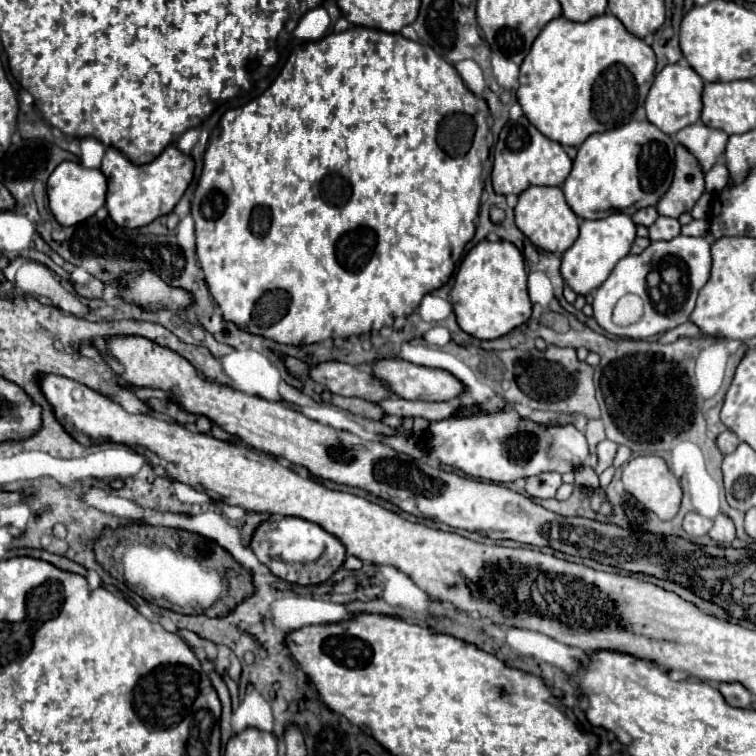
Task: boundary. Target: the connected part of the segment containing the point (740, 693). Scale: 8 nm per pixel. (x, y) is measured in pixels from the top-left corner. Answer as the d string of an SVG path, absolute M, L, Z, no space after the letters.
M720 683L718 691L734 707L750 707L752 703L752 695L740 683Z

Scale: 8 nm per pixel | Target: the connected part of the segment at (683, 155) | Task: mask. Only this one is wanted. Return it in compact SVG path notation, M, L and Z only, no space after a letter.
M676 145L674 179L670 189L656 203L658 213L666 217L680 217L682 213L690 213L690 209L694 207L702 193L704 193L702 165L684 145Z

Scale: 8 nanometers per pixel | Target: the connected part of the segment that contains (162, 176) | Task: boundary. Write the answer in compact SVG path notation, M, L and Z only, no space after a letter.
M172 143L154 161L136 165L118 149L108 147L100 171L108 179L106 209L110 217L116 221L116 225L134 229L134 227L144 227L152 223L156 217L168 215L174 209L174 205L180 201L180 197L184 195L186 187L194 177L194 159L190 155L184 155Z

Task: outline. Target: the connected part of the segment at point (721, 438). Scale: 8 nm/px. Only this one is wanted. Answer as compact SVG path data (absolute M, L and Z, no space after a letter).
M724 431L724 433L718 435L716 445L718 445L718 449L720 449L724 455L728 455L728 453L732 453L732 451L740 445L740 439L738 439L732 431Z

